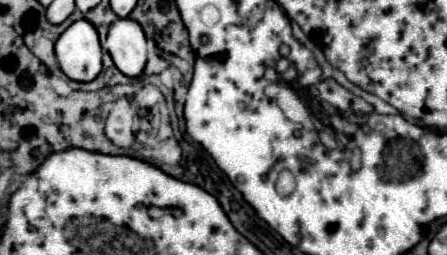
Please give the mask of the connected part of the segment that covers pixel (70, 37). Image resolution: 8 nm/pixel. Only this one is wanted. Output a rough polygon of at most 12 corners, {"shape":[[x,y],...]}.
{"shape":[[74,21],[56,41],[72,81],[102,71],[102,47],[90,21]]}

